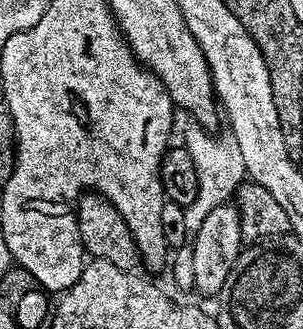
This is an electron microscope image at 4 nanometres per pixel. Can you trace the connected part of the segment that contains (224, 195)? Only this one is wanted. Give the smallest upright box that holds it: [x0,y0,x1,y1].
[181,125,247,237]

